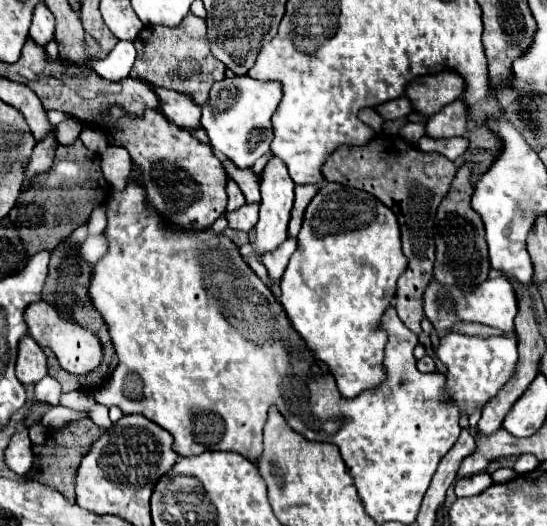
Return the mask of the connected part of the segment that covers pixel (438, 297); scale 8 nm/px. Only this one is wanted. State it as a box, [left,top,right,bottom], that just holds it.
[424,276,518,334]

